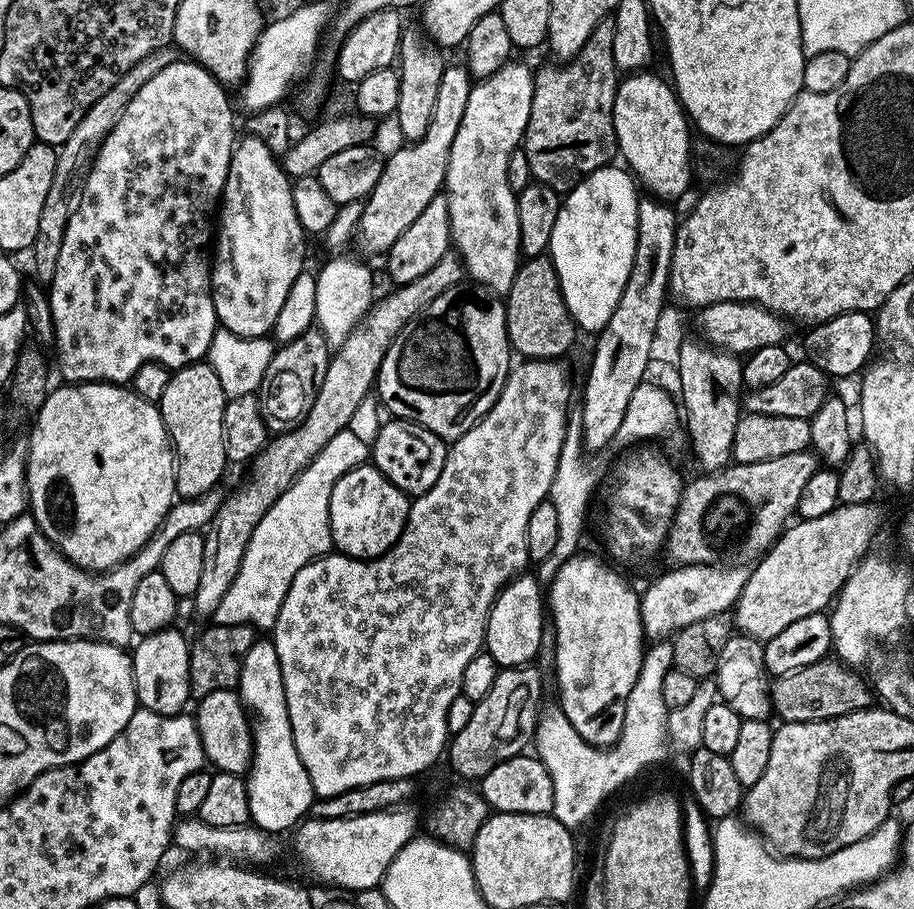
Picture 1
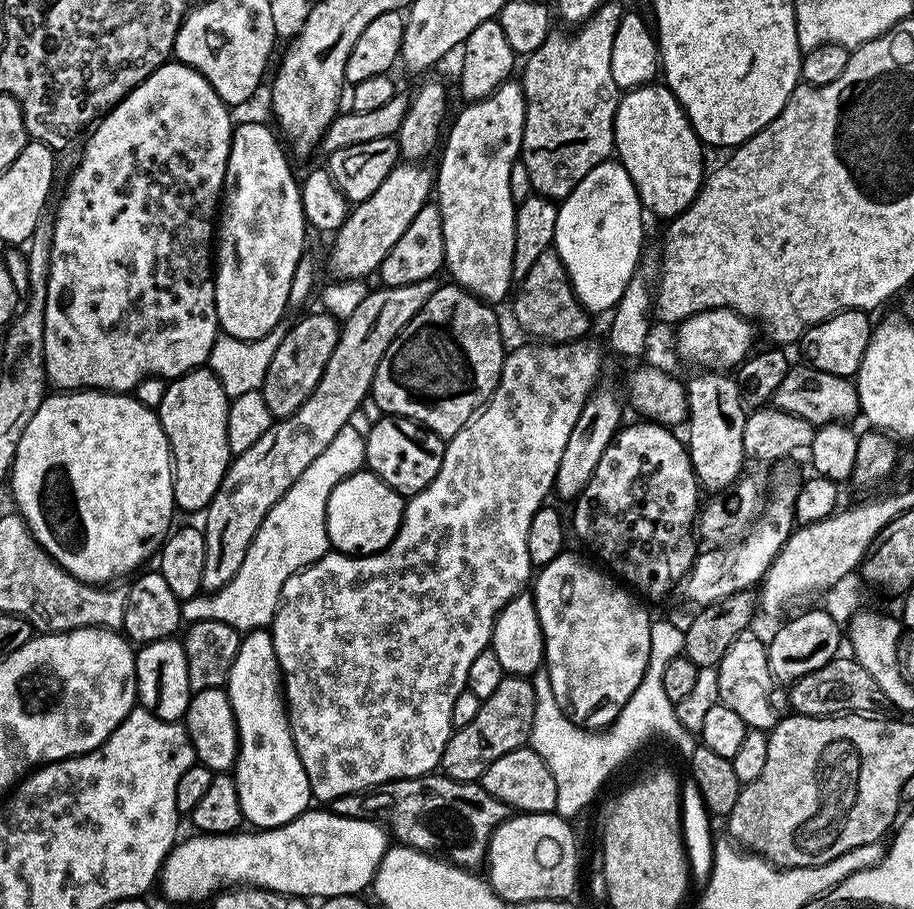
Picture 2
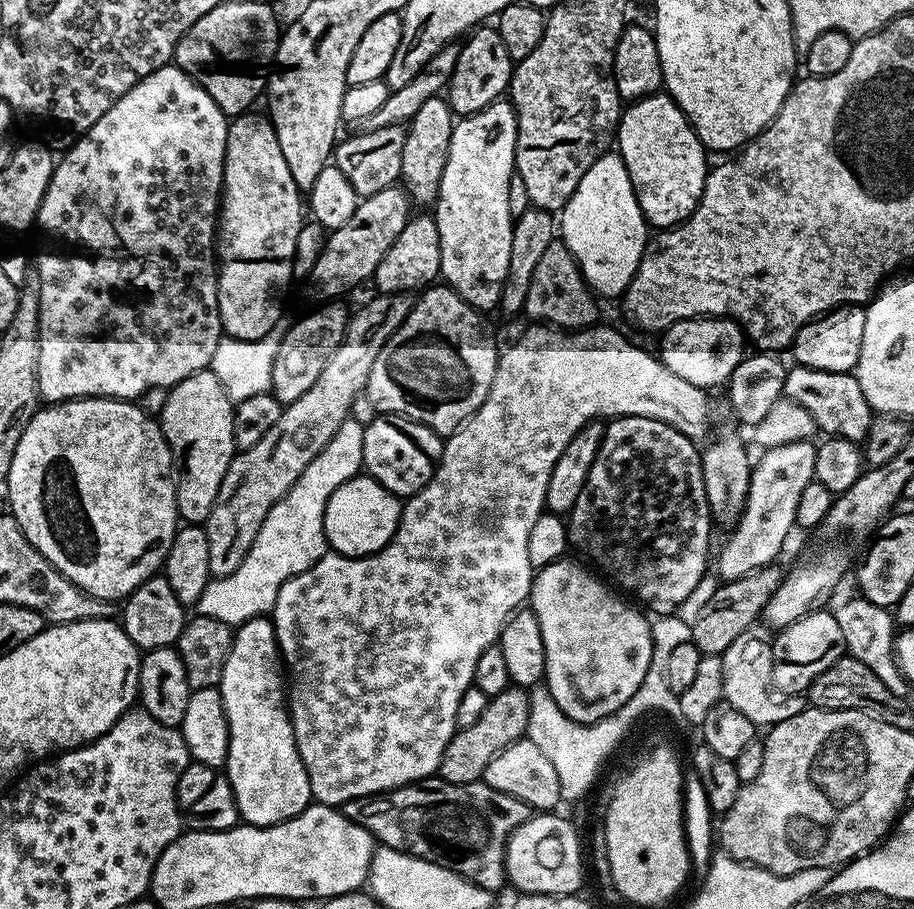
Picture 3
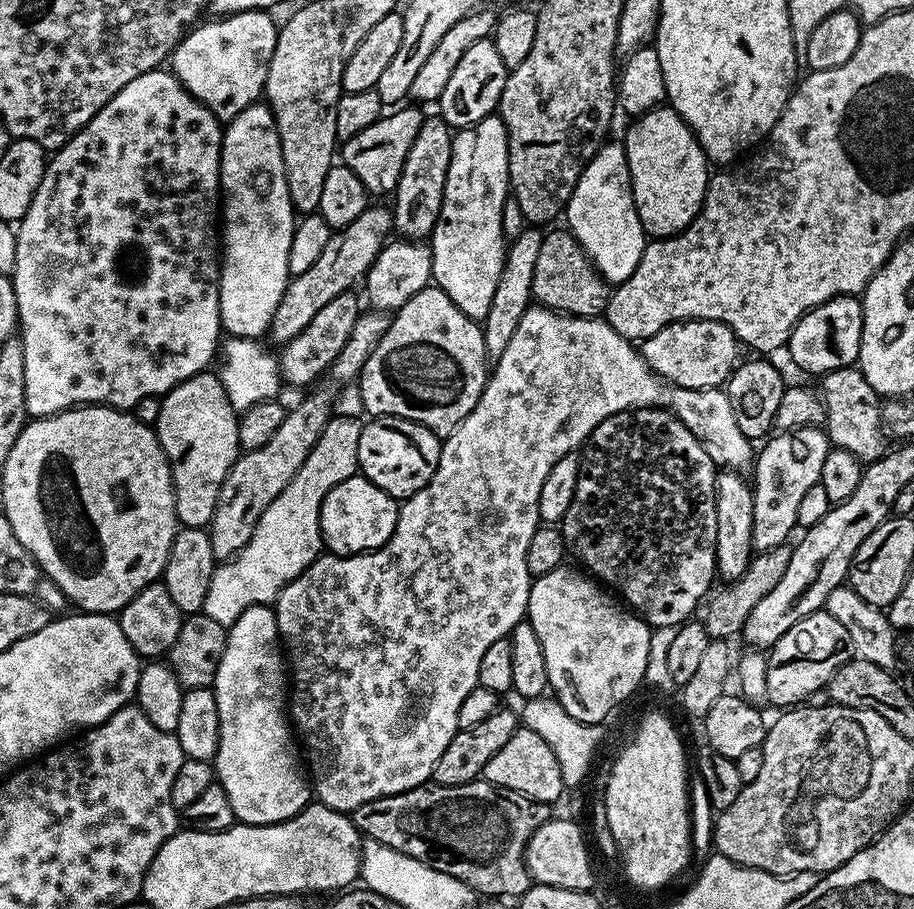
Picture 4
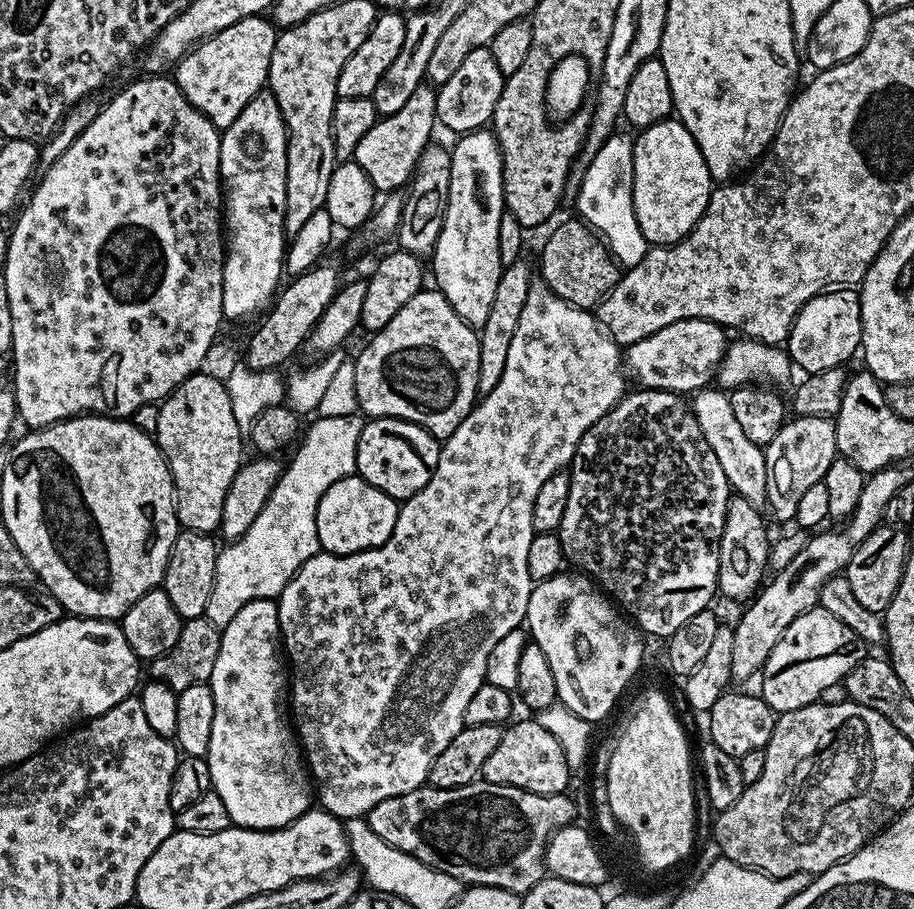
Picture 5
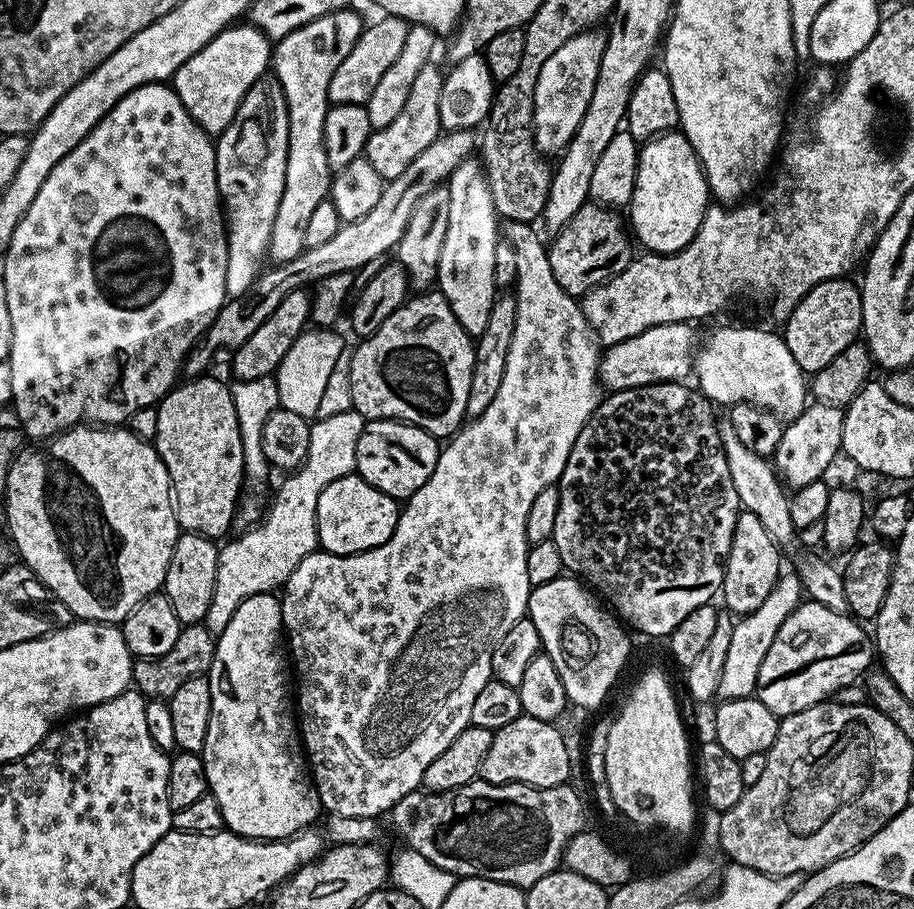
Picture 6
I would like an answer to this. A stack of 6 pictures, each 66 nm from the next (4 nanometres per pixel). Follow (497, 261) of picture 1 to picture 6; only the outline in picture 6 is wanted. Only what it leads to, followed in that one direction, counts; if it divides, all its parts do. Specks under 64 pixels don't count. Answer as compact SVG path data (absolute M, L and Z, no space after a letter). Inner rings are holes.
M469 158L452 171L446 186L450 190L450 222L446 225L446 242L442 242L442 258L438 262L438 290L444 295L444 300L454 310L454 318L466 330L469 336L475 338L486 330L486 321L490 318L490 306L495 302L498 289L494 282L494 250L498 243L498 217L494 198L490 198L490 186L486 168L479 159Z

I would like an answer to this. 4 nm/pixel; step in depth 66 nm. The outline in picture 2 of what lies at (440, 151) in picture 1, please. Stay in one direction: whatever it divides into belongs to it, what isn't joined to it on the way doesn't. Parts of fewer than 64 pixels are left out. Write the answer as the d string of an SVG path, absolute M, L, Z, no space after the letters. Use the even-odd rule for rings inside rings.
M416 162L397 163L390 174L361 204L355 205L344 219L343 226L331 237L332 253L328 256L328 268L333 277L345 280L364 280L375 273L380 263L394 250L394 242L406 234L406 226L418 218L418 210L429 203L434 192L434 172L428 166Z

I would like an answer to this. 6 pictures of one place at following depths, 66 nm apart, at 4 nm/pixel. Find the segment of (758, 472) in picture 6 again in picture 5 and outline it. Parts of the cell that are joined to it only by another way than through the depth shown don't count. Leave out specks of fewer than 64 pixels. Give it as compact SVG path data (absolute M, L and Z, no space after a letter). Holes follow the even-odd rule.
M709 386L697 391L691 397L690 407L710 450L718 458L718 466L722 466L722 474L726 474L729 489L735 495L746 498L746 502L760 506L768 499L764 448L750 442L750 438L746 438L741 424L734 419L734 410L730 406L728 398L727 391L716 386Z

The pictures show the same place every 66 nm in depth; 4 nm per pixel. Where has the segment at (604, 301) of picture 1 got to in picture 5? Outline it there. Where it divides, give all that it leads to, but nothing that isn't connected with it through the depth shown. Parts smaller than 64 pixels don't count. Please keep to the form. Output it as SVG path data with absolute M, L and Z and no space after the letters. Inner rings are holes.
M614 134L587 161L588 169L583 169L580 187L575 193L579 219L583 220L593 232L599 234L608 245L613 258L621 269L638 266L648 253L649 245L644 240L642 230L638 230L638 218L634 214L632 183L634 182L634 140L630 135Z

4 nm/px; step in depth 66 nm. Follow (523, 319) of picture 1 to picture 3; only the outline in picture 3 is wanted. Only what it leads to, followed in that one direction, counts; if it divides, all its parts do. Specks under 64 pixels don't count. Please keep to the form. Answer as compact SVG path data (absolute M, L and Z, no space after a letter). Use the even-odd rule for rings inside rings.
M557 238L546 246L542 259L534 274L530 277L530 294L526 294L526 306L523 310L529 321L547 324L561 330L583 330L593 327L600 316L597 297L594 295L584 275L580 272L580 263L570 254L563 240Z

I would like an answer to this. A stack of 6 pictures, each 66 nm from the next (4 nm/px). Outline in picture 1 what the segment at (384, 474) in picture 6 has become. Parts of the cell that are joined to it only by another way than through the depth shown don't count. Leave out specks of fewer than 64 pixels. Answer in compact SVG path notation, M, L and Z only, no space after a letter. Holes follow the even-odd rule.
M394 418L375 429L376 441L370 444L370 460L382 475L398 486L409 497L424 495L438 482L442 466L448 457L449 445L438 434L426 430L412 420Z

